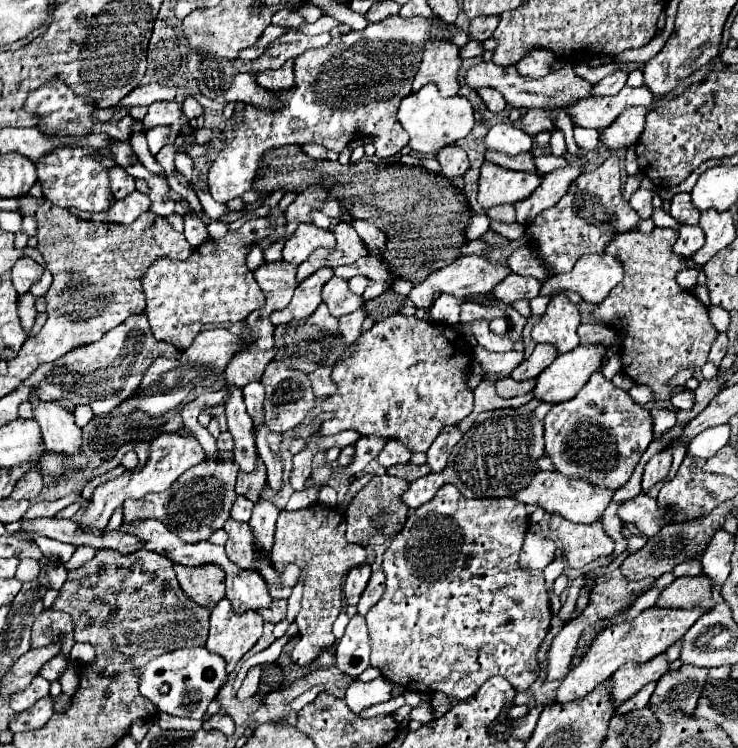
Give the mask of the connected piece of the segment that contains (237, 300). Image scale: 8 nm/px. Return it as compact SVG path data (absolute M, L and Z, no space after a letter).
M253 217L251 221L243 223L241 229L237 231L229 231L223 239L219 241L205 241L203 245L199 245L197 249L193 249L193 253L189 255L189 259L185 261L175 261L175 259L155 259L153 265L149 269L145 269L145 275L141 277L143 283L143 291L147 295L147 317L149 317L149 325L151 331L155 335L155 339L167 341L171 345L175 345L179 351L187 349L193 341L193 337L201 331L201 325L205 323L237 323L243 321L249 313L249 309L260 309L265 304L263 291L259 289L259 285L253 279L253 273L247 269L245 265L245 249L247 245L267 237L271 233L271 219L269 217Z

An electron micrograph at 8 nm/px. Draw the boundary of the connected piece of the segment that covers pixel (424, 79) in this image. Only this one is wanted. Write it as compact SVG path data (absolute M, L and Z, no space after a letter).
M449 41L425 43L423 59L413 79L413 91L419 91L427 83L435 83L443 97L457 95L461 87L457 81L457 71L461 67L461 59L457 51L459 51L457 45Z

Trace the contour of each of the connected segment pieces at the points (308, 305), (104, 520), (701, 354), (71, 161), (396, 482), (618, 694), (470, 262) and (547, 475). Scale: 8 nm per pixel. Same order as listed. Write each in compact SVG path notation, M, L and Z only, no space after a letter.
M321 267L311 277L303 279L297 285L291 303L285 309L275 311L271 315L271 323L273 325L283 325L283 323L289 323L291 319L305 319L305 317L309 317L317 309L317 305L321 303L321 287L331 277L333 277L333 269L331 267Z
M161 433L159 437L155 437L151 441L149 459L143 465L143 469L139 469L139 471L123 471L119 477L99 485L93 491L91 499L85 505L81 505L83 517L77 521L79 529L81 531L85 531L85 529L99 529L99 531L105 529L105 525L109 523L113 511L117 507L121 507L123 501L127 501L127 499L141 499L147 493L161 493L161 491L165 491L167 487L171 487L177 481L177 477L183 471L199 465L201 461L205 461L205 457L203 457L203 449L201 449L201 445L197 443L195 437L179 435L179 433Z
M655 227L651 233L629 231L617 235L605 247L605 253L621 261L625 279L591 311L591 317L601 325L619 331L621 371L633 383L649 387L653 391L653 401L669 401L675 389L669 387L669 379L683 367L703 367L711 343L717 337L717 329L709 323L707 307L675 281L677 273L687 269L685 257L671 249L675 241L677 231L669 227Z
M59 147L51 151L47 157L37 161L37 175L43 185L43 195L51 203L59 207L77 207L81 211L91 211L99 213L111 207L109 197L111 197L111 187L109 187L109 177L107 169L93 159L93 149L73 149L73 147Z
M383 475L383 477L373 477L361 491L355 493L351 499L345 519L347 519L347 541L357 543L361 547L375 547L391 541L405 525L407 519L407 505L401 501L403 491L409 487L405 479Z
M657 655L655 659L651 659L647 663L641 663L641 665L627 663L619 671L615 671L609 679L613 707L619 707L623 701L633 697L649 681L657 681L663 673L667 673L667 667L669 667L669 663L665 661L665 655Z
M465 255L465 257L459 257L455 259L451 265L443 267L443 269L437 269L433 271L423 283L415 285L411 289L411 293L407 295L407 299L419 307L419 309L427 309L433 305L433 295L441 295L441 293L447 293L447 295L453 295L457 299L467 299L469 295L477 295L477 293L489 293L499 281L503 281L507 275L509 275L509 267L505 265L493 265L489 263L485 257L477 257L477 255Z
M537 471L529 483L529 487L515 491L515 499L521 503L531 503L531 505L541 505L545 507L545 511L549 513L557 513L573 523L593 523L597 519L601 519L605 507L609 505L609 501L613 499L613 489L601 489L595 487L591 483L585 481L577 481L577 479L569 479L565 475L561 475L559 471Z

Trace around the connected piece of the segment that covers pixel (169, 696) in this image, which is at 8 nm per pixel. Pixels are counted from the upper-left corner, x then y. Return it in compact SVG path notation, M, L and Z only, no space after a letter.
M205 647L177 649L177 651L171 651L171 653L165 653L165 655L153 659L151 663L155 663L153 683L149 685L149 665L147 665L145 671L141 673L139 691L151 703L155 703L155 707L161 713L167 713L167 715L201 719L203 713L207 711L207 705L217 697L219 689L227 681L225 661L221 659L221 655L209 653Z

